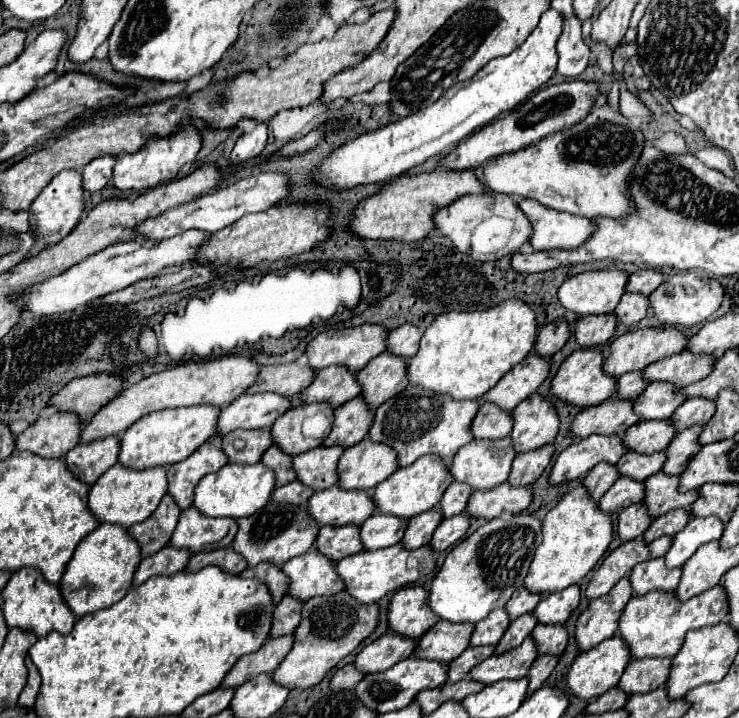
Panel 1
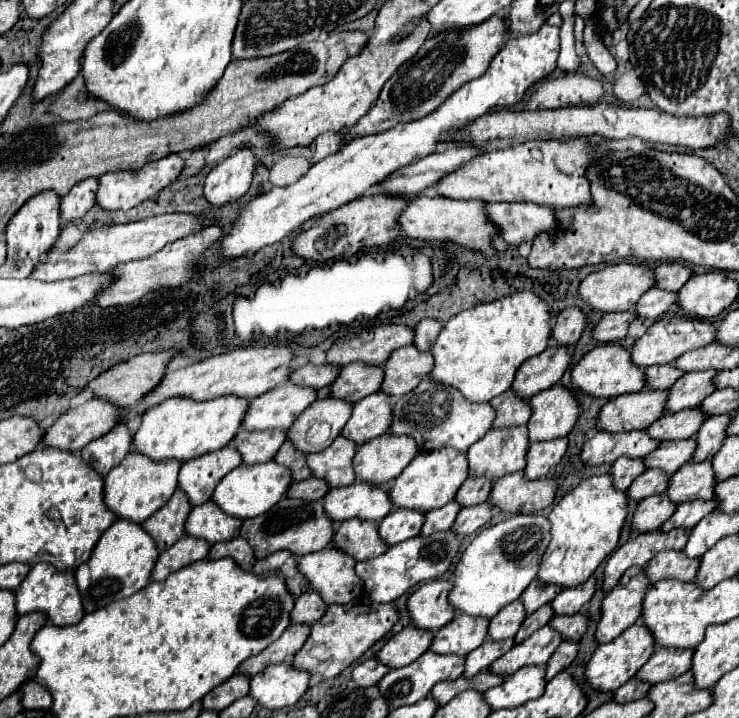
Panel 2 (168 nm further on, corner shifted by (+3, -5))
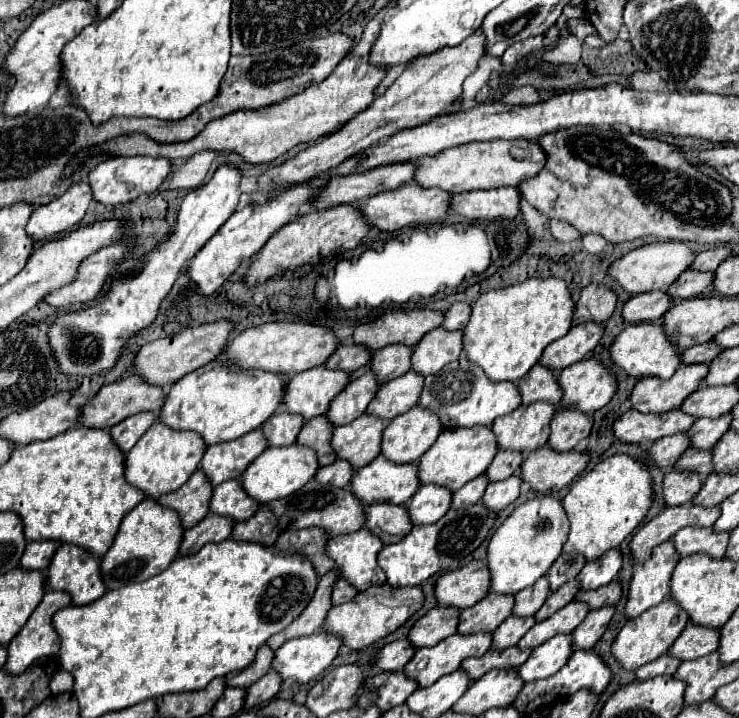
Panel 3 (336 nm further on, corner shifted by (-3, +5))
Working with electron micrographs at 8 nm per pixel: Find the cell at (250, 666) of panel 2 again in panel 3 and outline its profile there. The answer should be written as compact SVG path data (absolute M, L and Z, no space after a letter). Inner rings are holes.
M332 570L324 576L324 580L320 580L310 604L302 610L302 614L288 626L284 628L284 632L268 638L266 646L272 648L272 650L278 650L286 640L292 640L292 638L300 638L300 636L310 636L314 632L318 632L324 624L324 618L328 614L328 610L332 608L332 602L330 602L330 592L328 588L332 588L332 580L338 580L338 572Z

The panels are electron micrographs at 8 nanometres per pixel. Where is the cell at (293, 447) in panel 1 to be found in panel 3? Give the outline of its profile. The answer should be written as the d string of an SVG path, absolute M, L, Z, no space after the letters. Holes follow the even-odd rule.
M370 372L352 380L328 406L326 418L332 426L342 426L364 414L368 402L374 398L378 384Z

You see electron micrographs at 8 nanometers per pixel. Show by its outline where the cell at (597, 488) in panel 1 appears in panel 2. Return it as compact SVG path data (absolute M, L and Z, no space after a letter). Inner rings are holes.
M618 458L612 466L612 478L614 478L614 486L618 490L628 490L630 484L634 482L634 478L638 478L638 474L646 472L646 466L642 462L642 458Z

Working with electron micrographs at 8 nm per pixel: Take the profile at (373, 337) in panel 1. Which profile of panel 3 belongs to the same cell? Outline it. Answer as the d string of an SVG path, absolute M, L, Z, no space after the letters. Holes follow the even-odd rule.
M394 310L386 312L374 322L358 324L354 328L354 344L360 344L370 350L378 350L390 344L416 346L420 336L440 326L442 312L436 310Z

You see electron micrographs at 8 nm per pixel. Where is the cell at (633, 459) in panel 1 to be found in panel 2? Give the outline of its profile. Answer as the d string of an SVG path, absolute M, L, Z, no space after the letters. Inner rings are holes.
M694 438L670 440L652 454L644 456L644 462L650 468L662 468L664 472L674 474L674 470L680 470L686 462L690 462L690 454L694 454Z

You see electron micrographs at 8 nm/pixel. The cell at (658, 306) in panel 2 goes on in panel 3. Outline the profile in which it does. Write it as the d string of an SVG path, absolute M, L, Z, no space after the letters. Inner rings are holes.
M686 270L680 274L680 278L676 282L672 282L666 290L666 294L670 298L694 298L700 296L702 292L706 292L712 284L712 272L694 272L694 270Z

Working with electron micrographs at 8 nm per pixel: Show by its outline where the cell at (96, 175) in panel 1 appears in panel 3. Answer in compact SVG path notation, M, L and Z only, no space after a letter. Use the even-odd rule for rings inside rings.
M84 180L68 188L64 196L52 200L50 204L38 206L28 222L28 234L34 238L34 242L38 240L44 242L52 234L74 228L84 218L90 202L92 202L92 188Z

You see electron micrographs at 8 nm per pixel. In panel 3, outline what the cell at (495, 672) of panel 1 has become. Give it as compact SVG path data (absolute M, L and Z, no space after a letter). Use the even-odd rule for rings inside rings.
M570 602L568 606L564 606L562 610L558 610L552 618L534 624L524 636L522 640L516 644L520 650L534 650L540 644L544 644L546 640L558 636L558 634L570 634L588 614L586 604L580 602Z

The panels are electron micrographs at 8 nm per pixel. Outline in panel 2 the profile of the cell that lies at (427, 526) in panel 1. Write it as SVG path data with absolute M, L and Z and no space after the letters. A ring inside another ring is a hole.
M452 500L444 508L426 512L426 522L422 526L422 536L430 536L430 534L440 532L440 530L450 530L452 524L454 524L454 518L458 516L460 510L462 510L462 504Z

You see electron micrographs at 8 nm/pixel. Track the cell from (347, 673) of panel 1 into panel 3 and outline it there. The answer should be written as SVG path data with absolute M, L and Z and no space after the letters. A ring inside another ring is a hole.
M396 640L396 642L390 642L386 644L376 660L372 660L372 670L382 670L382 672L398 672L404 668L404 664L412 658L414 654L414 646L410 646L408 640Z

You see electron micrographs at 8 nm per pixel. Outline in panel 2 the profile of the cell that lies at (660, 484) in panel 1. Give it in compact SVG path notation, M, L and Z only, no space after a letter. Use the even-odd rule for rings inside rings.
M710 460L706 462L688 462L670 478L670 488L666 494L676 502L690 502L690 500L712 500L714 486L718 480L714 478L714 468Z

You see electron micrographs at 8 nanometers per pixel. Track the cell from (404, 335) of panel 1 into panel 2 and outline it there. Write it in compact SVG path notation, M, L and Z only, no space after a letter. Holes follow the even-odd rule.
M424 318L416 328L416 336L414 336L414 344L418 346L418 350L430 350L430 346L436 342L438 334L442 330L442 322L434 320L434 318Z

